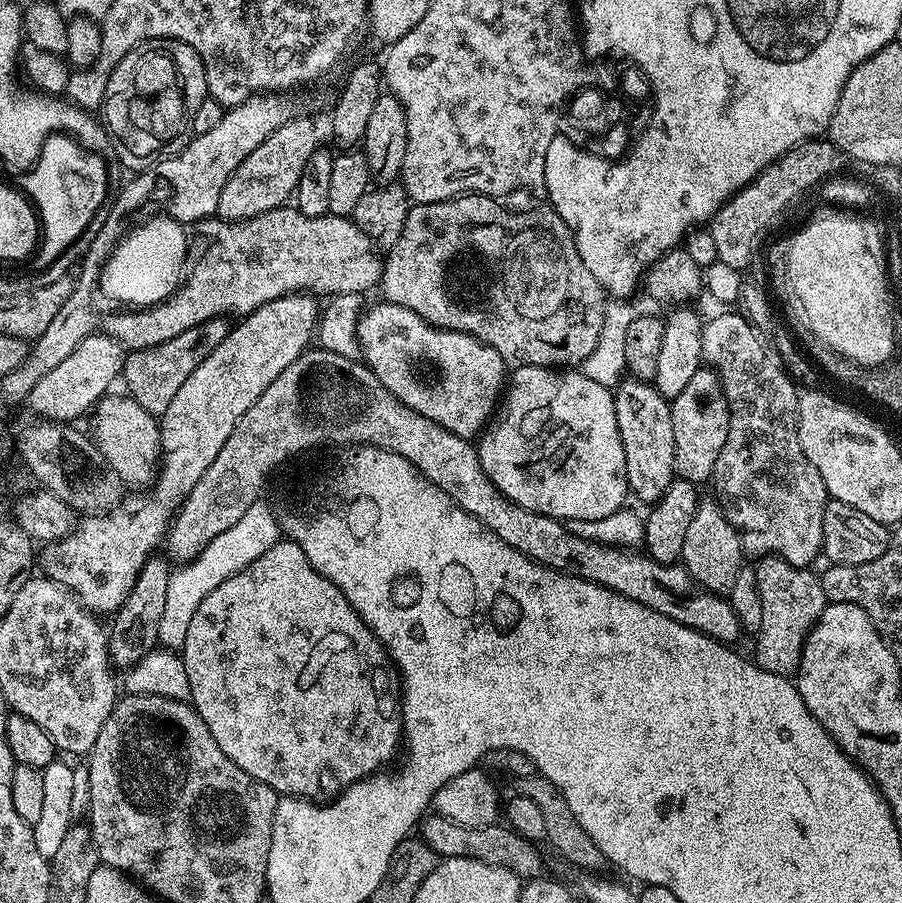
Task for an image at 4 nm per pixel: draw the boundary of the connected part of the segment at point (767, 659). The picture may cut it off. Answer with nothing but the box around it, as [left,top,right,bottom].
[755,556,826,678]

